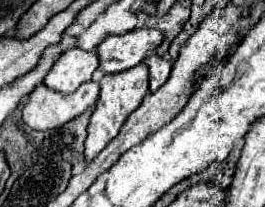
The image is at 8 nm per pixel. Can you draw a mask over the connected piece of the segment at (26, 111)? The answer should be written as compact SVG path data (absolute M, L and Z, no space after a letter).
M94 81L80 85L70 95L52 91L46 85L38 85L28 95L26 105L22 107L22 119L36 131L56 129L68 123L70 119L78 117L86 109L90 109L96 99L98 99L98 83Z

